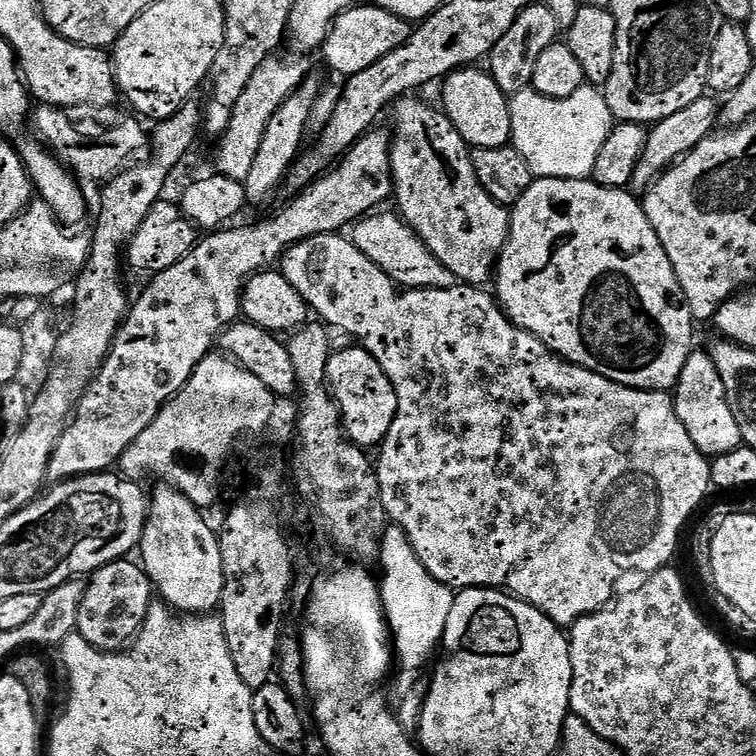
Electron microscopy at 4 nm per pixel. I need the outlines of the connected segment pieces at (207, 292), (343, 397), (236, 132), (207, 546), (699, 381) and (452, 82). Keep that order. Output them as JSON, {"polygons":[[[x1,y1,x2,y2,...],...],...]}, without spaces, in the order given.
{"polygons":[[[376,131,365,132,335,167,313,180,303,192,295,193,289,199,292,201,273,220,264,220,249,228,228,226,223,230,209,231,204,236,205,240,204,237,197,239,190,254,186,254,182,262,174,262,170,270,162,270,149,279,152,281,148,289,137,300,135,297,131,301,128,315,124,317,116,339,112,341,112,348,103,366,88,383,84,397,76,405,69,426,50,458,49,481,59,482,70,480,73,476,91,476,93,472,109,471,113,467,111,464,123,452,127,453,131,443,154,422,164,404,186,386,198,364,217,347,224,329,241,319,240,296,251,276,271,269,288,249,306,238,343,233,349,226,379,209,379,204,387,196,389,199,393,195,390,136,389,133]],[[351,347,344,348,341,352,340,349,333,351,328,360,328,387,332,389,332,397,340,407,344,431,349,440,365,450,372,450,383,444,396,417,398,398,394,394,390,378,386,378,382,366,378,366,375,358,364,348]],[[273,54,254,70,254,78,250,78,250,86,242,90,242,98,238,98,238,106,234,106,234,118,230,118,230,126,223,136,219,137,220,149,216,152,215,171,226,178,243,181,250,174,250,166,258,155,258,146,262,146,262,134,266,134,266,122,282,106,288,95,292,93,306,78,303,59,279,60]],[[161,483,161,488,151,493,148,505,148,521,138,545,139,559,142,561,144,573,152,579,153,589,162,595,163,603,176,611,185,614,208,614,219,609,220,595,224,585,222,574,222,550,220,537,215,527,204,521,205,513,197,508,194,502,179,489,168,483]],[[694,350,686,358,686,366,682,366,682,374,674,389,674,403,682,426,686,426,686,434,690,434,694,446,698,446,698,450,705,456,715,458,741,447,740,427,734,418,734,410,730,410,730,402,726,398,726,386,722,386,722,378,718,374,718,368,714,366,711,355,707,351]],[[479,67,457,68,442,81,444,104,442,111,458,130,458,134,472,148,506,148,512,138,509,97,494,82,487,71,479,72]]]}

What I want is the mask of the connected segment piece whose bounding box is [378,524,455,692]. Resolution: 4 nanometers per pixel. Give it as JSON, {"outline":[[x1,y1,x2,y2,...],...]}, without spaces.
{"outline":[[390,524,384,529,380,543,380,597,383,599,384,617,393,640,394,660,397,666,396,684,402,692,413,691,420,678,420,670,428,656,443,641,446,621,453,610,455,591,438,582,424,566,409,545,409,538,401,527]]}

